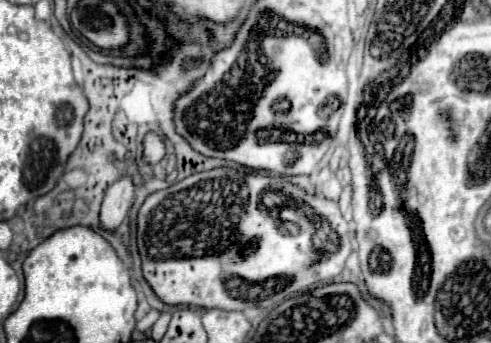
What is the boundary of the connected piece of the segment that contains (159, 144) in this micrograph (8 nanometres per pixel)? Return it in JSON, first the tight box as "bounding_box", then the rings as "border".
{"bounding_box":[142,132,166,164],"border":[[[146,132],[142,158],[148,164],[158,164],[160,160],[164,160],[166,158],[166,140],[164,140],[164,136],[154,134],[154,132]]]}

